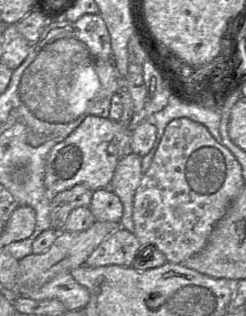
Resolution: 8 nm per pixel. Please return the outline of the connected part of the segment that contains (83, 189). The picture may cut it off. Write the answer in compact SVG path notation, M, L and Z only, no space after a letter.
M75 185L54 195L50 203L50 229L65 231L64 225L70 212L78 207L89 207L92 193L85 185Z

